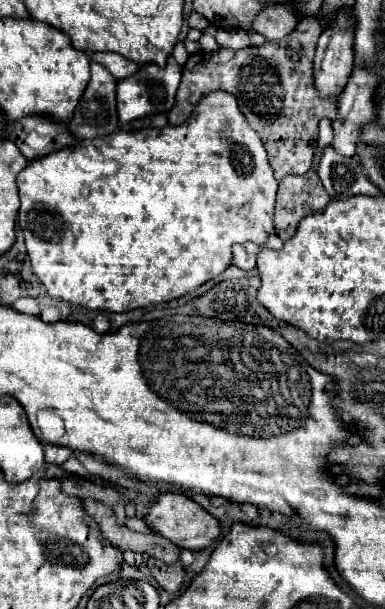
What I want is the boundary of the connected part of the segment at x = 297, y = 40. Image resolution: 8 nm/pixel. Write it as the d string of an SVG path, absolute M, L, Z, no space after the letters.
M311 17L311 19L303 19L299 21L299 25L281 41L277 43L265 43L261 47L247 47L247 49L217 49L217 51L197 51L193 55L189 55L185 67L183 67L183 79L177 91L177 103L175 109L171 109L169 117L169 125L181 125L189 119L189 115L193 113L199 97L203 97L209 91L217 91L223 89L227 93L231 93L237 103L241 113L245 115L245 119L249 121L249 125L257 131L257 135L263 141L263 147L269 155L269 165L275 173L275 177L281 181L285 175L303 175L311 169L311 159L313 159L313 151L315 151L315 143L317 143L317 125L321 119L335 119L335 109L337 109L337 101L323 101L319 99L319 95L315 93L315 87L311 85L311 73L313 73L313 55L315 55L315 45L317 39L321 35L321 23Z

